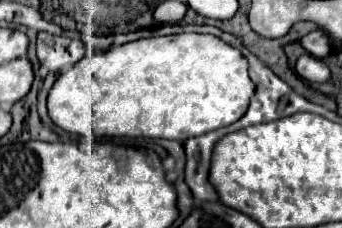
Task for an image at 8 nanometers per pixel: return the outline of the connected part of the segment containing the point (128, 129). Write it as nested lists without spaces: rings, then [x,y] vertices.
[[[171,34],[171,36],[161,36],[161,38],[145,38],[145,40],[135,40],[135,42],[127,42],[123,46],[117,46],[113,50],[107,50],[103,54],[87,54],[83,60],[79,60],[73,68],[69,68],[67,72],[63,72],[57,82],[53,84],[51,92],[49,92],[49,100],[47,100],[47,110],[51,120],[73,134],[81,134],[81,136],[147,136],[147,138],[167,138],[167,140],[181,140],[185,142],[187,138],[195,138],[201,136],[205,132],[223,128],[233,124],[235,120],[243,118],[249,102],[255,94],[255,84],[249,76],[249,62],[247,58],[233,48],[231,44],[211,36],[211,34]]]

